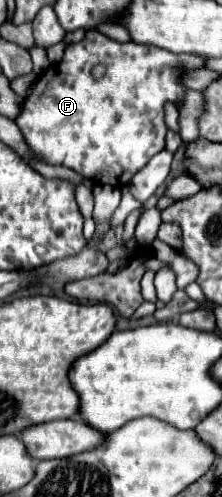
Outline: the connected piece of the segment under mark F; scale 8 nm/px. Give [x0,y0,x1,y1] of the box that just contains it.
[16,30,206,186]

